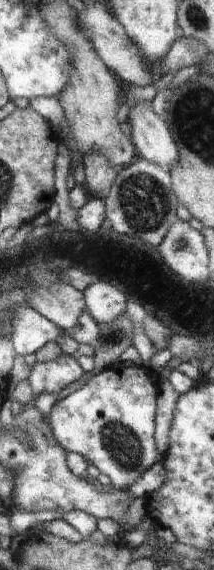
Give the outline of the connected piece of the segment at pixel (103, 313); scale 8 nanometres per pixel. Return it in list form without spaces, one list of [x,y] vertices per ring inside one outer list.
[[[97,280],[84,292],[86,308],[95,323],[111,323],[126,312],[128,298],[120,292],[121,286],[113,286],[106,281]]]

